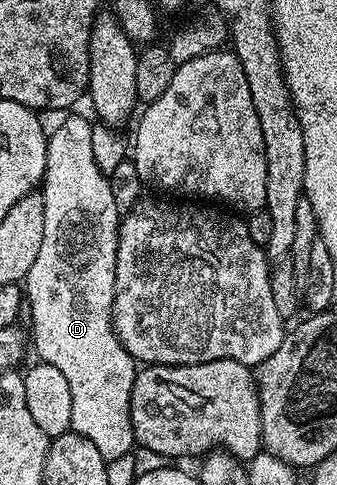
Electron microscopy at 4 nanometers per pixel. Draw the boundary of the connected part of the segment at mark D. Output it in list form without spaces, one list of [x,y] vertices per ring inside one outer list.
[[[72,113],[65,120],[65,124],[62,125],[60,129],[53,136],[49,136],[47,138],[47,159],[45,160],[45,172],[43,173],[43,181],[41,183],[41,193],[43,195],[43,207],[45,208],[45,228],[43,229],[43,235],[41,236],[41,248],[37,251],[37,260],[33,260],[33,268],[29,268],[29,272],[27,273],[25,279],[25,302],[29,307],[29,314],[31,310],[31,334],[35,337],[35,350],[39,355],[37,355],[38,361],[48,362],[49,364],[53,364],[53,368],[57,368],[60,370],[62,374],[65,376],[65,381],[69,384],[69,393],[73,395],[73,420],[71,421],[71,430],[76,434],[80,434],[81,436],[85,436],[85,440],[90,440],[91,443],[97,447],[97,452],[101,452],[101,456],[107,459],[108,463],[115,464],[115,461],[118,458],[123,458],[132,453],[133,447],[136,445],[135,433],[133,432],[133,424],[131,423],[131,393],[133,392],[133,380],[135,379],[135,375],[137,373],[137,363],[134,358],[131,357],[131,353],[127,351],[127,349],[121,345],[119,342],[119,337],[115,335],[115,329],[113,328],[113,324],[111,323],[111,313],[113,312],[113,296],[115,295],[115,265],[117,264],[117,240],[119,239],[119,224],[121,221],[121,211],[117,208],[117,204],[115,203],[115,197],[113,196],[113,188],[111,187],[111,179],[108,175],[104,174],[104,172],[97,166],[96,160],[93,158],[93,149],[92,149],[92,123],[87,123],[85,119],[82,118],[81,115]]]

